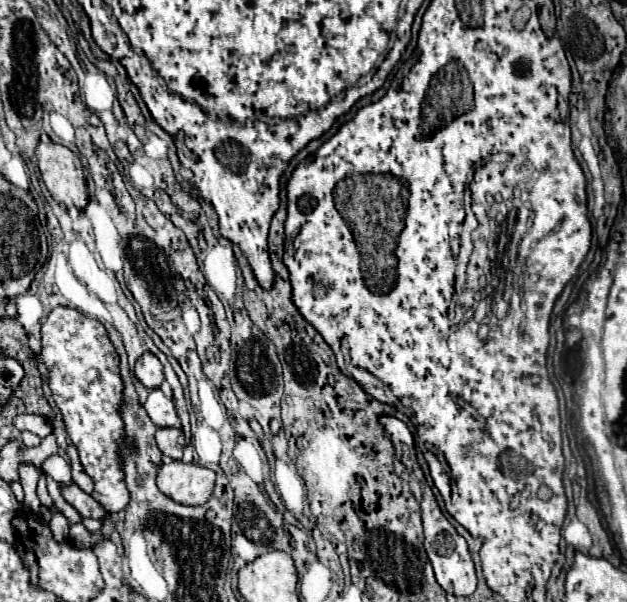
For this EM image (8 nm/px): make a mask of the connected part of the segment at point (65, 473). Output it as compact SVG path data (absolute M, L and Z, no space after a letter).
M61 455L47 457L43 468L52 468L52 477L55 480L60 480L61 485L68 485L72 481L71 466Z

